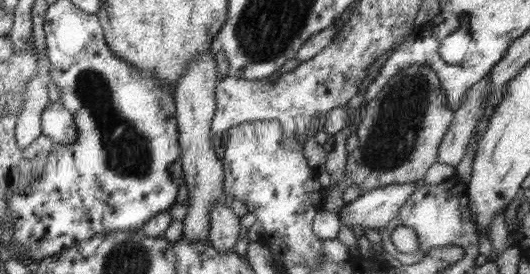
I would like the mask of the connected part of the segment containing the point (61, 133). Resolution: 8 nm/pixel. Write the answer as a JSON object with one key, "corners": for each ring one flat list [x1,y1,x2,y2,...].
{"corners":[[50,101,41,113,42,134,54,143,71,144,78,139,74,116,60,101]]}

